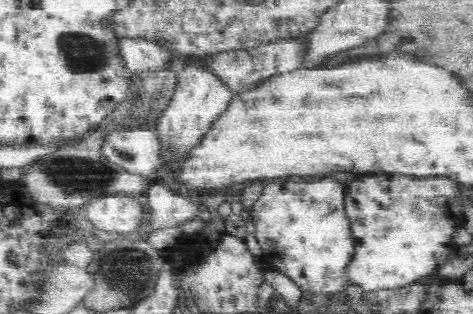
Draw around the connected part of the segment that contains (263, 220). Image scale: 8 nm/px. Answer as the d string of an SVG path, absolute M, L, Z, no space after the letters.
M334 173L321 175L320 179L306 177L273 178L251 209L256 225L257 242L263 254L276 253L280 257L296 259L296 267L280 267L306 293L336 295L352 287L349 265L352 264L356 240L352 234L349 217L345 212L347 187L336 179Z

